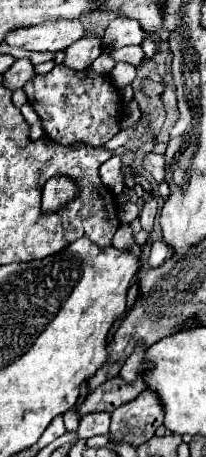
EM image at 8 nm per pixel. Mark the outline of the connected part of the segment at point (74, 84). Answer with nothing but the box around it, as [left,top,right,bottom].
[24,63,122,147]

